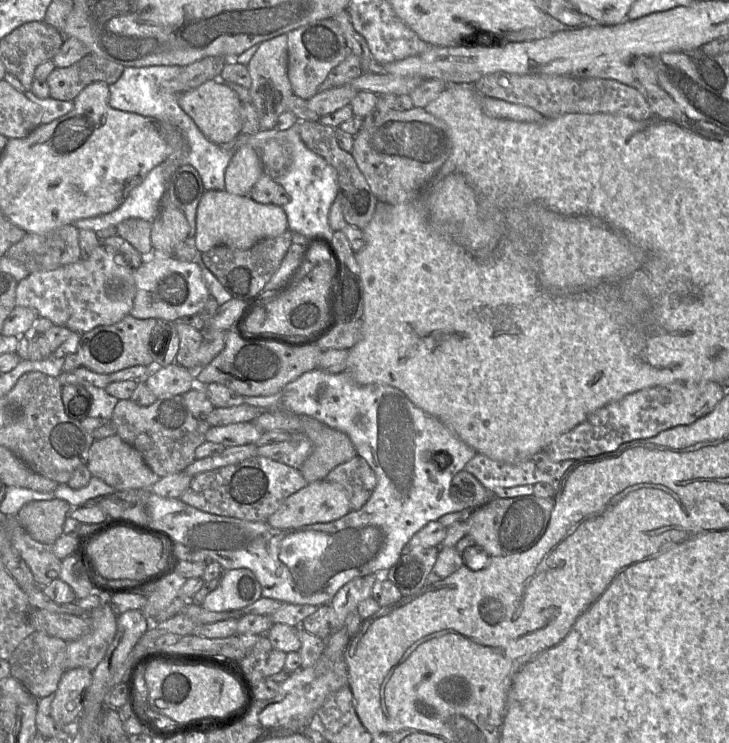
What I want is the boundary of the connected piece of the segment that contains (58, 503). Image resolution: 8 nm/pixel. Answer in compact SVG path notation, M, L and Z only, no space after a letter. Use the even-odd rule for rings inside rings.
M34 500L22 506L17 519L26 532L36 541L53 544L62 534L66 516L71 506L64 500Z

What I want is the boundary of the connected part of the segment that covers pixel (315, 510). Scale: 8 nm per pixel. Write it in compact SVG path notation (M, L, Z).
M327 480L308 483L298 492L290 495L267 520L268 524L280 530L297 530L316 523L328 523L340 519L351 510L345 489Z

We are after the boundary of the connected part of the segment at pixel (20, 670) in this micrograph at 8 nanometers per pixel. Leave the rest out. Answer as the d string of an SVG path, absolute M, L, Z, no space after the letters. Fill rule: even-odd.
M34 631L26 637L7 660L10 676L18 680L35 699L54 694L64 673L67 642L41 631Z

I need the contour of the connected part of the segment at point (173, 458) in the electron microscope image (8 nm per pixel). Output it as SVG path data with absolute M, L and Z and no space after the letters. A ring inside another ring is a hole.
M183 395L157 398L149 406L139 406L131 399L118 400L112 424L124 442L135 448L145 464L159 477L183 472L195 461L195 450L206 441L210 426L194 417L184 403Z

